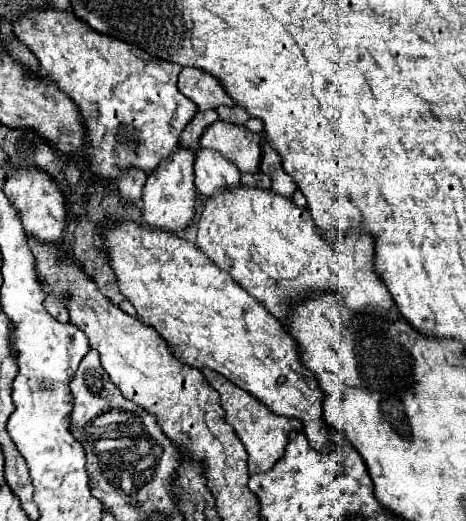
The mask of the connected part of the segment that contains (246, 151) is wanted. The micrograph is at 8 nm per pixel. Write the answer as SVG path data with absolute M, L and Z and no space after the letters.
M217 120L203 132L201 146L219 152L241 172L259 172L263 156L261 134L249 132L245 126L233 126L229 122Z

